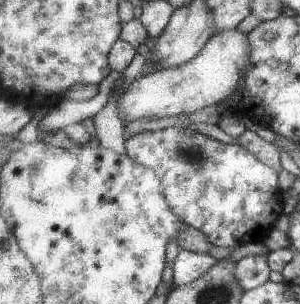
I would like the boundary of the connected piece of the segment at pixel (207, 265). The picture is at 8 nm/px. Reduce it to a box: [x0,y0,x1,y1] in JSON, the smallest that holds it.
[174,249,220,286]

